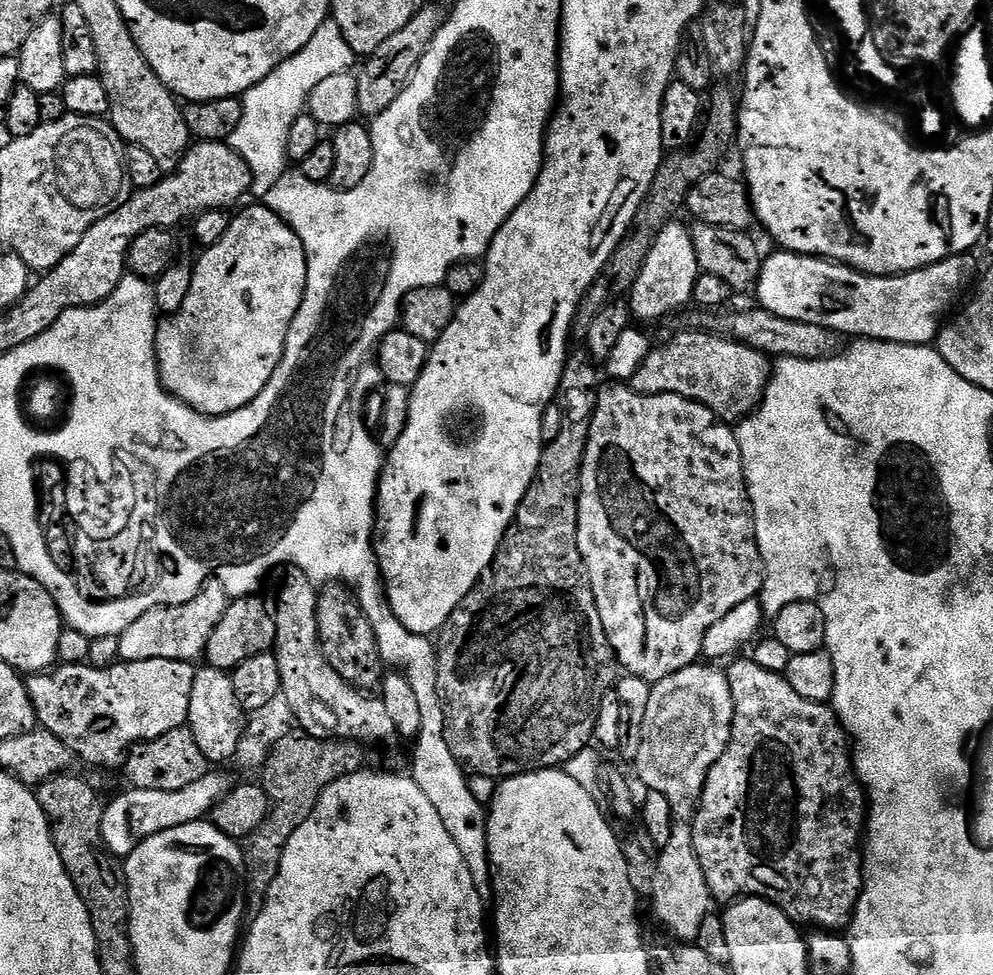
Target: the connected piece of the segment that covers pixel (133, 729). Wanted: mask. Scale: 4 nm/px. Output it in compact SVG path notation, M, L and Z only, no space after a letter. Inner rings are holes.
M146 658L115 663L109 668L91 668L88 662L60 664L47 672L29 675L26 680L39 727L61 740L77 761L85 760L96 768L119 769L133 744L185 727L190 710L190 690L194 690L197 665L193 661Z

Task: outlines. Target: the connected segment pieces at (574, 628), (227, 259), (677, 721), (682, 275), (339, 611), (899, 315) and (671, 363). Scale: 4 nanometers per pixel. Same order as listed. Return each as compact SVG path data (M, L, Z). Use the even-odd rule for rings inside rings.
M584 350L573 351L564 361L564 373L560 379L558 393L558 403L562 410L562 430L558 433L558 438L554 438L554 442L544 445L544 451L540 453L538 470L518 506L511 526L502 538L500 548L496 551L496 557L493 558L491 566L480 575L480 581L472 587L470 594L466 594L466 598L462 598L462 602L456 607L454 614L450 614L450 618L438 633L438 647L436 649L438 690L446 722L446 742L456 761L464 768L465 773L472 776L485 776L499 782L508 780L512 776L520 776L524 772L537 772L538 770L560 768L567 765L568 761L573 760L579 752L585 751L589 747L596 731L596 708L600 705L601 698L607 692L613 691L618 680L616 652L606 638L606 630L602 626L602 618L598 614L592 585L589 584L584 570L584 559L578 550L580 475L582 474L586 446L590 438L592 415L598 402L598 392L602 387L601 381L596 381L595 367L597 368L597 365L592 357Z
M257 202L253 208L243 208L239 209L240 213L232 216L230 230L226 230L226 234L222 234L222 239L214 242L214 246L203 249L199 253L200 261L195 261L192 270L192 285L190 294L186 294L186 302L182 302L182 306L177 312L165 315L154 332L156 365L160 371L162 386L175 400L182 401L203 416L225 416L254 402L254 398L258 398L258 394L262 394L266 382L270 382L270 378L282 358L284 343L288 340L288 331L294 322L294 314L298 314L298 310L302 306L302 298L308 281L308 255L291 224L286 223L277 212L270 211L263 203Z
M697 662L686 670L678 670L678 674L670 674L670 678L662 678L652 685L650 702L646 705L646 718L642 718L638 754L634 761L636 772L640 775L641 782L645 784L643 787L649 792L663 794L666 802L670 802L672 833L670 842L666 842L666 846L659 849L658 859L654 864L656 873L652 876L652 908L656 911L657 918L664 923L665 930L672 935L669 937L676 942L696 941L698 932L702 930L702 922L714 907L712 895L706 886L706 874L702 874L698 854L694 854L692 819L696 816L696 808L700 805L700 795L706 786L706 778L714 762L722 758L732 737L734 698L730 694L727 675L716 668L719 667Z
M673 222L658 234L658 242L646 254L646 266L638 274L630 293L630 311L637 321L664 320L671 312L689 307L694 294L694 282L701 274L698 254L694 254L694 242L689 225Z
M328 582L319 589L316 598L316 621L320 649L324 651L324 657L330 662L330 666L334 666L337 674L353 688L379 689L386 675L386 665L380 657L378 642L368 621L368 615L360 609L360 604L348 585Z
M783 250L776 252L770 257L767 255L761 263L756 287L757 301L761 307L778 317L810 322L811 325L822 326L840 336L890 341L893 344L931 345L939 335L944 314L959 298L968 282L976 276L976 264L968 254L951 256L941 263L900 273L898 276L871 276L823 257L798 255Z
M680 332L661 348L653 347L632 375L630 386L638 394L674 394L706 406L724 423L735 425L752 415L764 401L773 361L737 340L705 332Z

